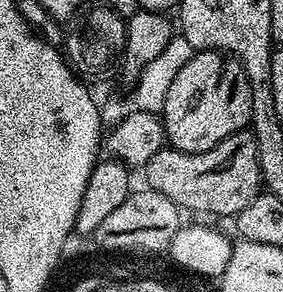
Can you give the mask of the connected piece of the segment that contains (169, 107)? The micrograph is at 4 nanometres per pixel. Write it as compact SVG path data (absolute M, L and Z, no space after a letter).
M196 51L171 81L164 98L162 122L167 146L182 153L206 153L243 130L252 116L252 86L244 66L219 51Z

